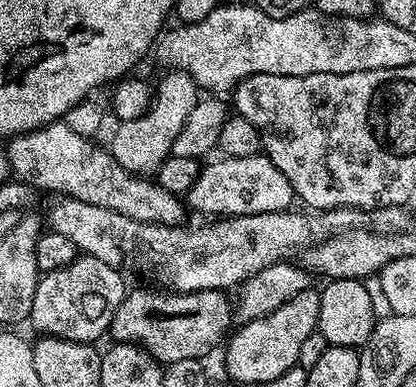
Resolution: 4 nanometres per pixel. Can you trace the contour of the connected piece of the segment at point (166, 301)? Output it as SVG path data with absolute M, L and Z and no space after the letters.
M131 291L120 302L116 314L110 323L109 335L115 336L115 341L124 344L137 344L145 348L159 364L165 366L172 362L180 362L184 358L202 360L213 350L221 345L227 334L231 331L230 316L232 320L232 300L225 291L217 292L183 292L181 294L169 294L161 296L158 292L134 292Z

